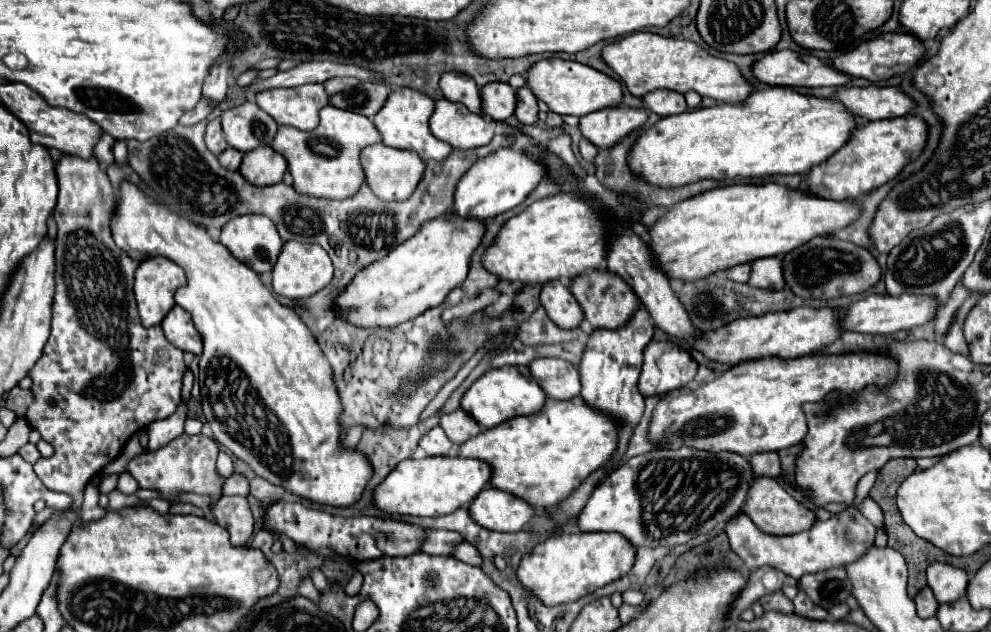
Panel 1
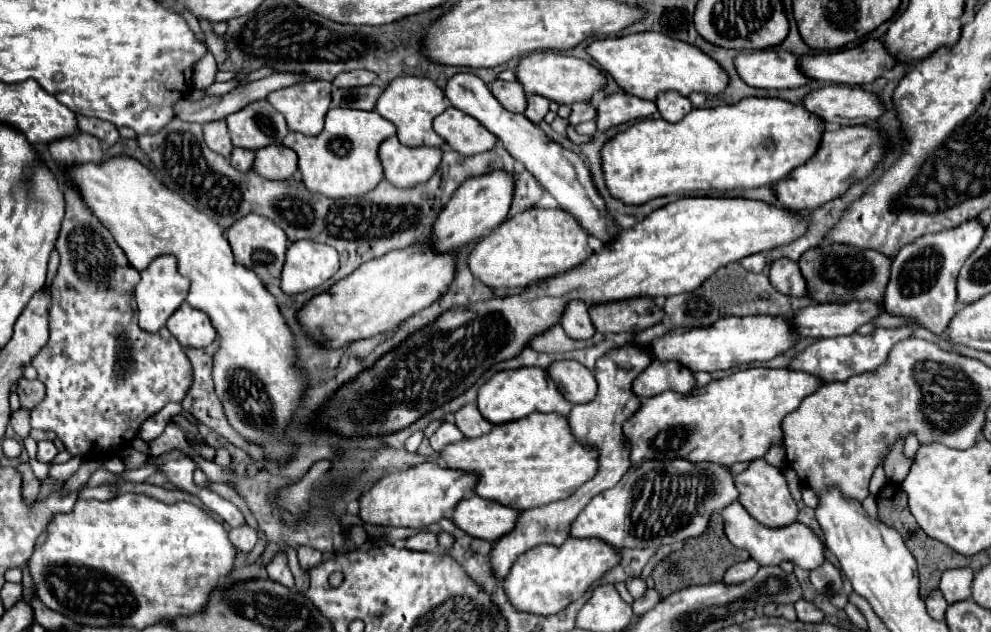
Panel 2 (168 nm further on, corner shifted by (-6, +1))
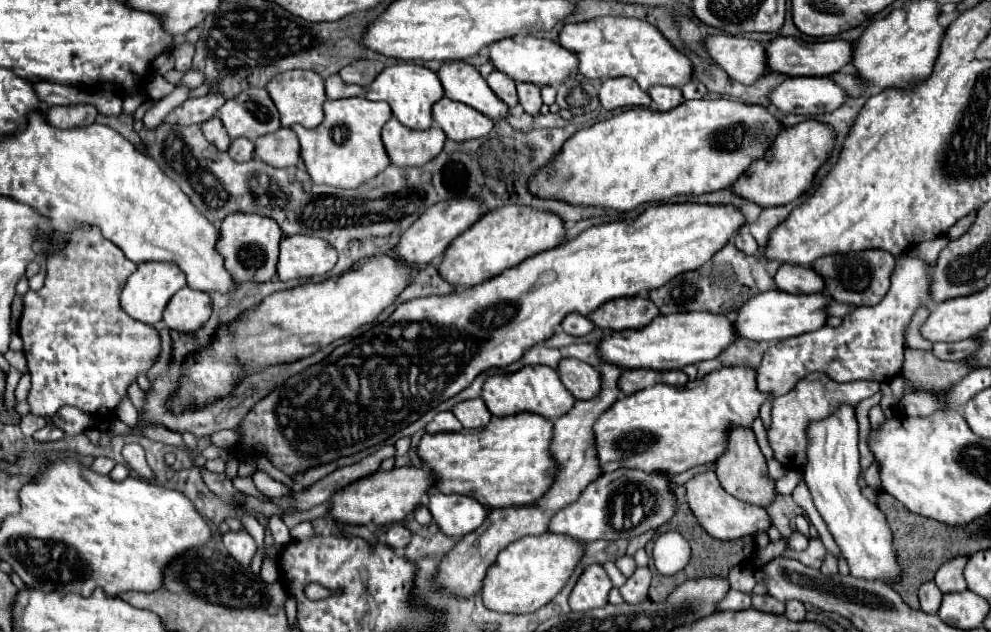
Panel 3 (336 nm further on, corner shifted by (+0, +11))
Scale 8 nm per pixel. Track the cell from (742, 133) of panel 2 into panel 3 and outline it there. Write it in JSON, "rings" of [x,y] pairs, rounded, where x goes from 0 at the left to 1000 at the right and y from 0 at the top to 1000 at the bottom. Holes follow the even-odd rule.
{"rings":[[[735,157],[690,160],[672,179],[638,169],[618,188],[581,207],[561,248],[539,274],[533,286],[533,299],[545,315],[622,334],[640,334],[650,321],[674,321],[680,309],[710,309],[735,299],[755,267],[757,255],[777,236],[777,223],[781,223],[787,201],[789,195],[773,169]]]}

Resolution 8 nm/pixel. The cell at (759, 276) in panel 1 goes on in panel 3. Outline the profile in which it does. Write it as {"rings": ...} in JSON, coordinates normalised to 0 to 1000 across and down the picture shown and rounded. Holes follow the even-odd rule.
{"rings":[[[787,419],[781,435],[785,457],[801,467],[817,467],[829,464],[831,445],[819,422],[805,422],[805,419]]]}

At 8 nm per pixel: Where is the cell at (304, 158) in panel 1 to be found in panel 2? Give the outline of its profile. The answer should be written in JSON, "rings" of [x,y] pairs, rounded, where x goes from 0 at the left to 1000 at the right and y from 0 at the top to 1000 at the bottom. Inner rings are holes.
{"rings":[[[335,169],[329,182],[327,207],[319,217],[309,217],[305,210],[291,210],[285,220],[287,233],[293,233],[301,245],[301,267],[305,271],[305,286],[311,302],[329,309],[333,315],[363,312],[369,309],[385,286],[385,264],[379,245],[381,229],[396,217],[400,201],[379,176],[361,176]]]}

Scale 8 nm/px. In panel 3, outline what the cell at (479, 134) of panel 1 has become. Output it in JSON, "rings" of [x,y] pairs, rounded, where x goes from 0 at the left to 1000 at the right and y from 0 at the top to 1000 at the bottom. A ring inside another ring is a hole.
{"rings":[[[446,153],[442,163],[438,163],[436,185],[456,223],[482,220],[494,210],[494,204],[498,201],[498,191],[494,185],[452,153]]]}

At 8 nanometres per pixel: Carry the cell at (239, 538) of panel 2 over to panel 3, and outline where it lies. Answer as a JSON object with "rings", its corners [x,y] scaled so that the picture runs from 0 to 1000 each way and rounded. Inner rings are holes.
{"rings":[[[232,840],[232,843],[226,843],[224,850],[226,856],[226,866],[228,872],[244,894],[244,897],[252,897],[254,891],[254,881],[258,875],[258,859],[256,853],[252,850],[252,843],[248,840]]]}

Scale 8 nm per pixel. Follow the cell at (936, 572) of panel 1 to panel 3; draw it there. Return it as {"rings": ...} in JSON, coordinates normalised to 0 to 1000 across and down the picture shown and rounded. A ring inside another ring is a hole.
{"rings":[[[965,881],[959,884],[947,900],[945,907],[945,926],[951,938],[963,938],[963,935],[973,935],[975,919],[973,919],[973,897],[975,897],[975,881]]]}

